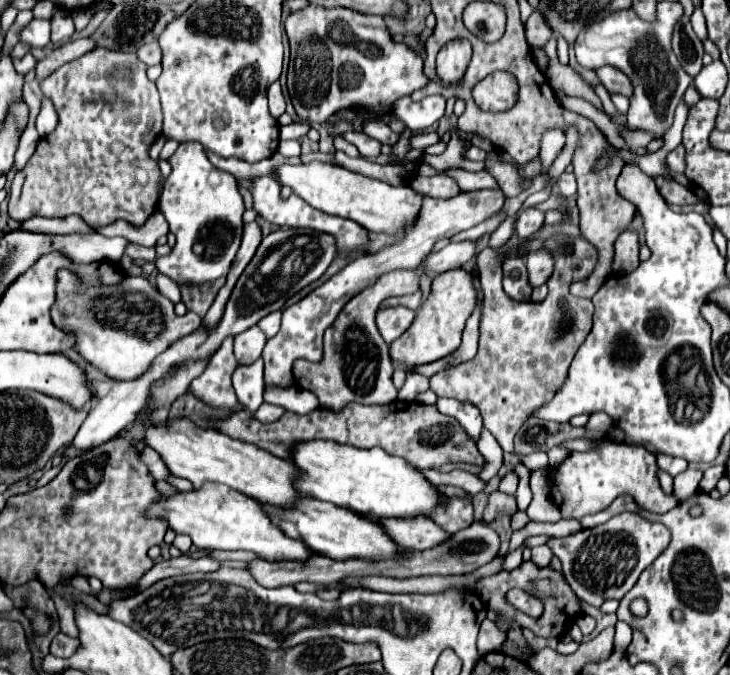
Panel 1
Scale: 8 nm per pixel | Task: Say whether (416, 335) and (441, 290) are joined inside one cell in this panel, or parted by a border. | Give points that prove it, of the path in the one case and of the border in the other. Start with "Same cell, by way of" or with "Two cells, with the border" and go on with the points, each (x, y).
Same cell, by way of (427, 310)

